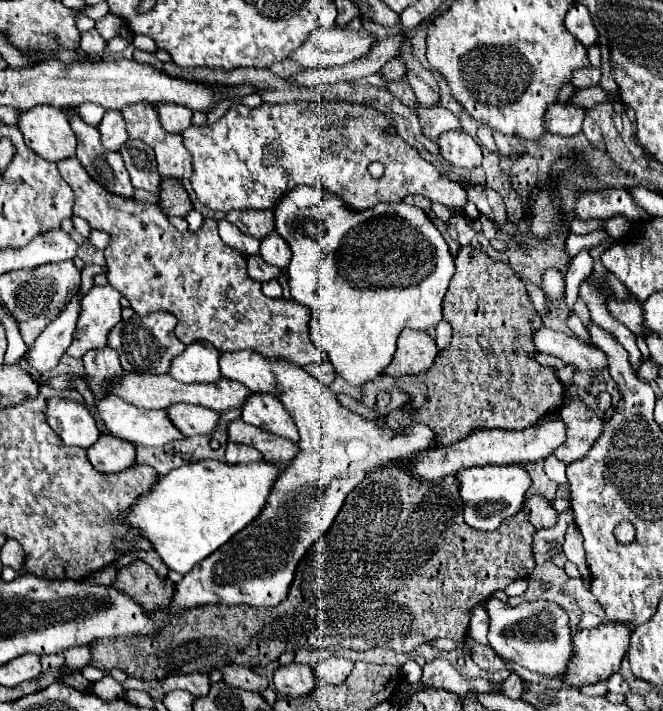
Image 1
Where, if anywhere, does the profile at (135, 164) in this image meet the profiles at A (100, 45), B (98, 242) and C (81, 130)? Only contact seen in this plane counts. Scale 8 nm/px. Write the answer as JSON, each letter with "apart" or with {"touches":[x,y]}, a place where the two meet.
{"A":"apart","B":"apart","C":{"touches":[126,169]}}

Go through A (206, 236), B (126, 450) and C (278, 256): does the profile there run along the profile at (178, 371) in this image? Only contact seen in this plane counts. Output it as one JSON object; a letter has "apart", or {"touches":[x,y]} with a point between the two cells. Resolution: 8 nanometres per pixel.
{"A":{"touches":[206,342]},"B":"apart","C":"apart"}

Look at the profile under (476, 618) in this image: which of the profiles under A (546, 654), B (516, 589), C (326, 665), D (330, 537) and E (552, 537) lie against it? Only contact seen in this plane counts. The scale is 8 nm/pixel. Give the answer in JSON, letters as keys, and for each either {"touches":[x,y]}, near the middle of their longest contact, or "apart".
{"A":{"touches":[487,623]},"B":"apart","C":"apart","D":{"touches":[468,615]},"E":"apart"}

